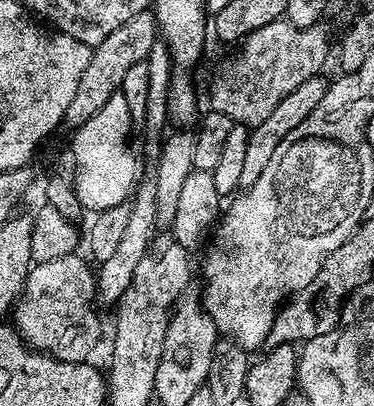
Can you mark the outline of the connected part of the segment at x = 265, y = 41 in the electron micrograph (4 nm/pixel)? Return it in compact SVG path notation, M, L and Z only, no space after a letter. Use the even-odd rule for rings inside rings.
M281 18L270 22L270 26L262 26L262 30L254 30L254 34L247 36L239 45L240 53L221 70L220 77L213 82L211 111L226 114L233 124L242 124L249 130L266 122L274 106L278 106L278 102L282 102L290 90L298 90L302 82L325 71L323 68L328 60L328 36L322 29L320 26L299 28Z

